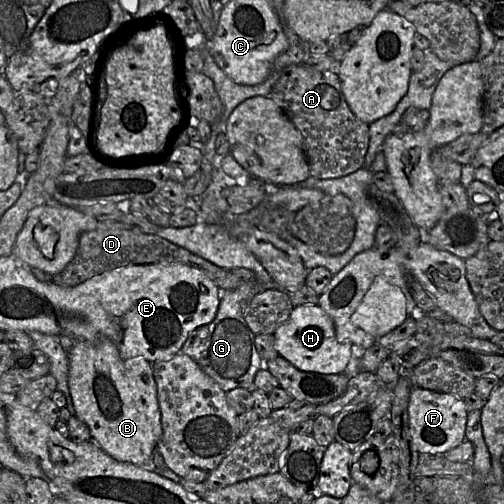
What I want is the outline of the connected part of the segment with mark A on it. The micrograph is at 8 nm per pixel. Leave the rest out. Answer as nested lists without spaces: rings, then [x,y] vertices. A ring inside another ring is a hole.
[[[299,65],[284,69],[268,97],[286,113],[304,140],[310,175],[318,179],[347,176],[364,166],[369,147],[369,125],[358,119],[341,91],[338,75]]]

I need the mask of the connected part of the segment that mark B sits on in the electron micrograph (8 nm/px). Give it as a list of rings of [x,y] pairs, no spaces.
[[[104,338],[94,343],[75,340],[67,355],[68,386],[76,417],[88,426],[92,441],[116,461],[136,466],[151,461],[162,436],[152,363],[144,358],[121,358],[116,345]]]

